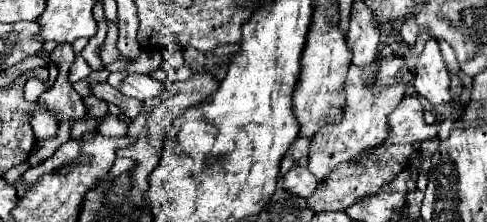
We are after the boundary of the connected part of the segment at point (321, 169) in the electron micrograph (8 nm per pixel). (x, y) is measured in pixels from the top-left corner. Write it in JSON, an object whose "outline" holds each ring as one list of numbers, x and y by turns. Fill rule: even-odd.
{"outline":[[351,66,347,80,345,80,345,94,347,94,347,104,345,112,339,124,335,126,323,126,319,134,311,140,311,152,309,152,309,170,317,178,319,184,327,182,331,172,345,162,355,162,361,156,369,154,369,150,375,150,387,140,389,134,389,122,387,116,395,110,395,106,401,102,405,86,393,86,387,90,381,90,379,94,373,94,371,84,363,84,361,80,361,70,359,66]]}

